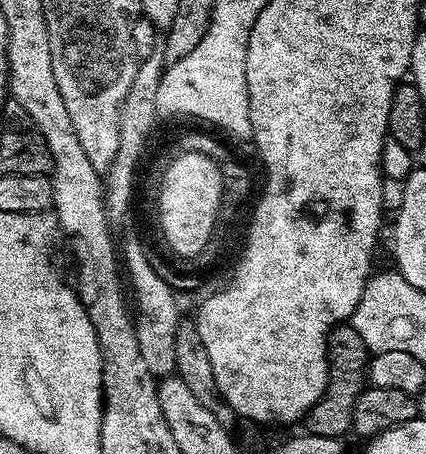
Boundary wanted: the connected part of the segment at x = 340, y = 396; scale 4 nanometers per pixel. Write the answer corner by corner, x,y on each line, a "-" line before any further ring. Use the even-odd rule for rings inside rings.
340,324
331,332
329,339
329,361
331,375
327,381
327,392
308,412
305,419
306,433
330,438
343,438
351,430
353,420
353,404
357,404
357,396
368,385
367,364
369,351
364,340
350,324

